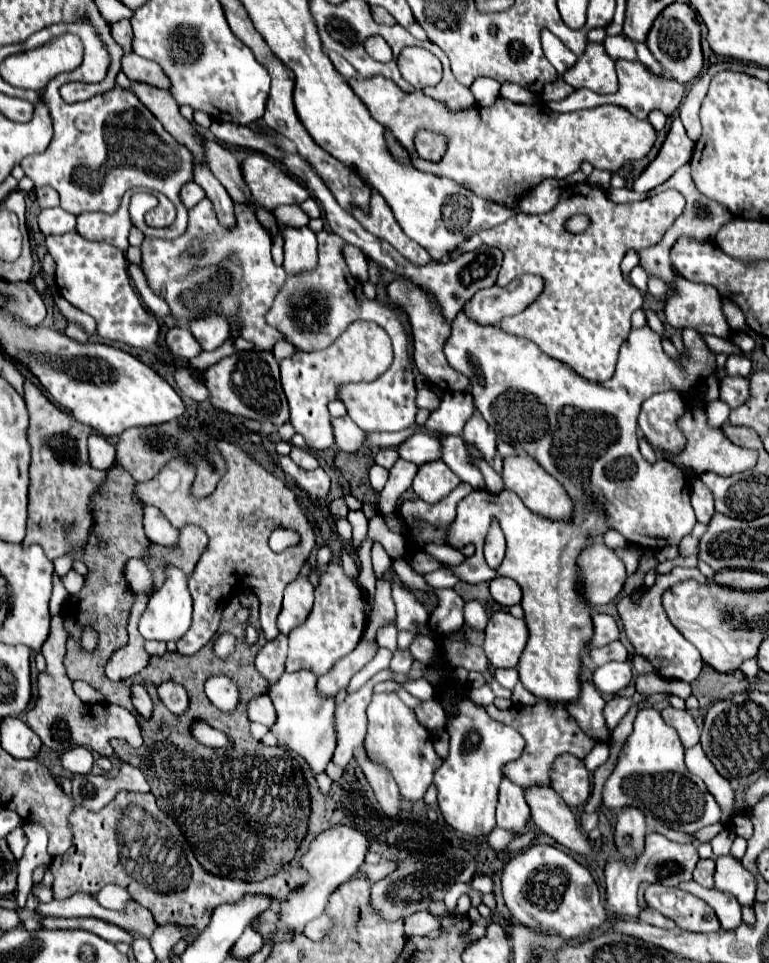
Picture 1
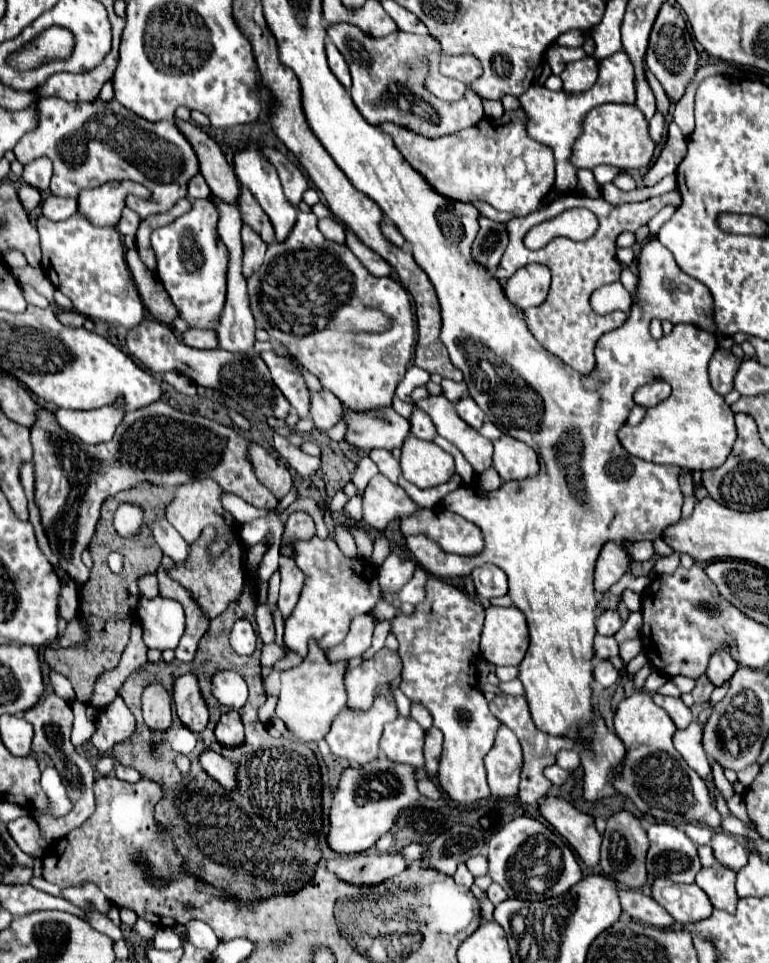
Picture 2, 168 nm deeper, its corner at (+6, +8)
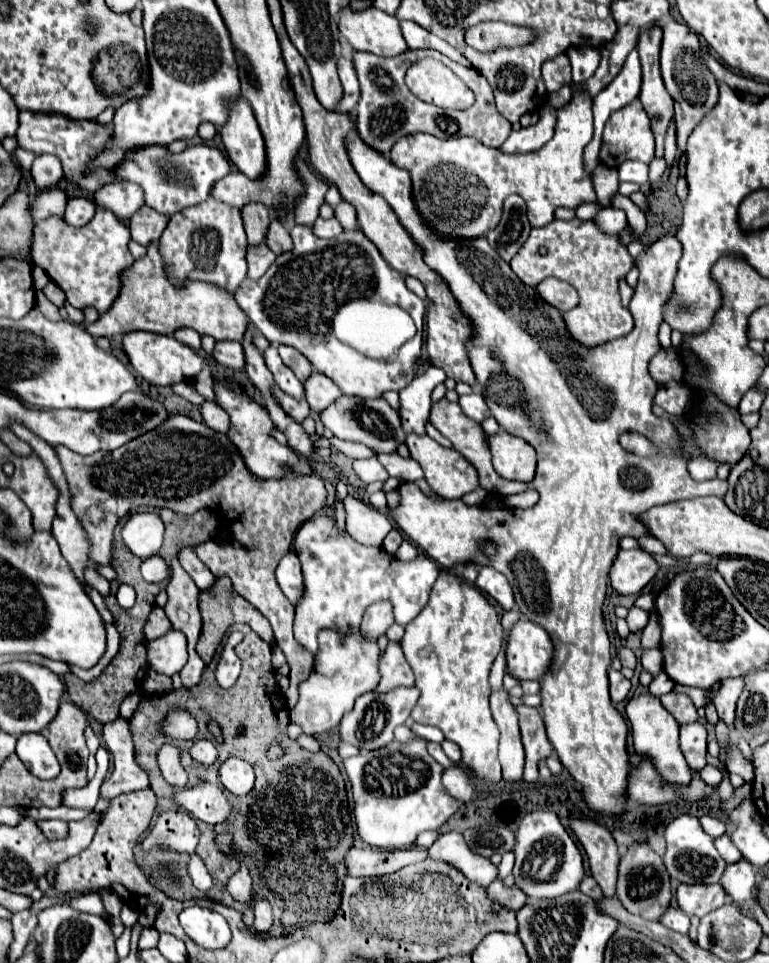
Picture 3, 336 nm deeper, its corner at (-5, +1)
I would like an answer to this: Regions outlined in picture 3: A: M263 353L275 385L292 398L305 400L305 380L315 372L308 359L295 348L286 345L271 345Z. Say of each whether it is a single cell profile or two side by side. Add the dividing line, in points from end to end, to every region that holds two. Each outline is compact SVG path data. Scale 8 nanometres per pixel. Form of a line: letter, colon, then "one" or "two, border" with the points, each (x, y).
A: two, border (277, 345), (276, 349), (281, 361), (303, 383)

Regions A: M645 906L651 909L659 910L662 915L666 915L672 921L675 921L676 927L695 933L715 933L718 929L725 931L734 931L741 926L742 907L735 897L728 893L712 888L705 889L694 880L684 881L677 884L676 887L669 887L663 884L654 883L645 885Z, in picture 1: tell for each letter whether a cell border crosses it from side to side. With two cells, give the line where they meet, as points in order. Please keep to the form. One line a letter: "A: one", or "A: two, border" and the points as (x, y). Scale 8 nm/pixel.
A: two, border (675, 887), (691, 892), (704, 900), (714, 911), (722, 928)

